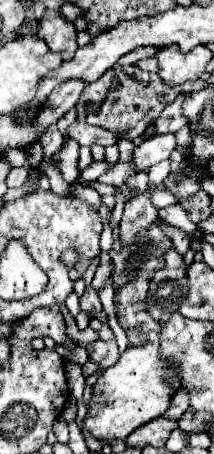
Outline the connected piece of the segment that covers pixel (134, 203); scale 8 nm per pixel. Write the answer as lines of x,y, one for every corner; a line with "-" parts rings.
150,192
136,196
126,202
124,216
120,220
120,242
130,246
140,230
148,230
158,218
158,210
150,202

